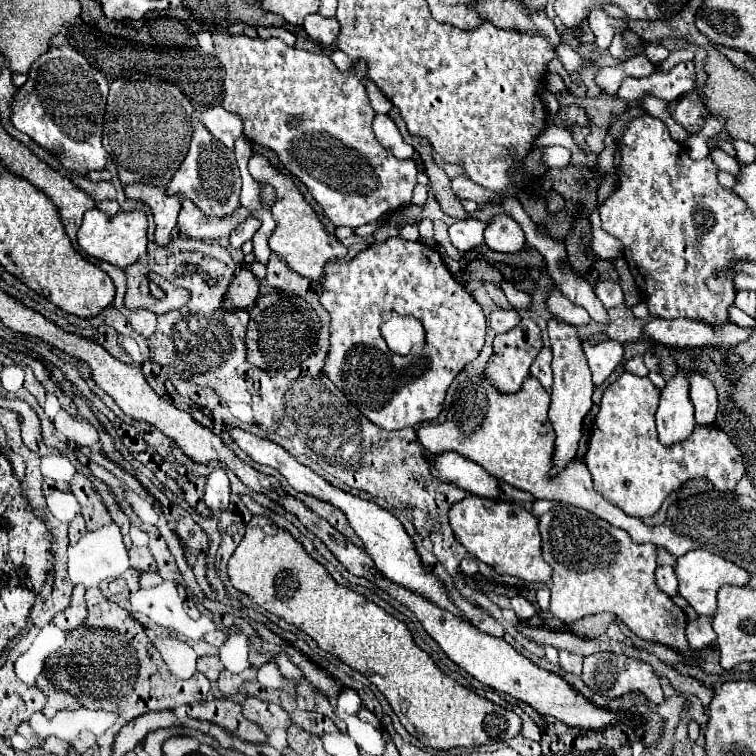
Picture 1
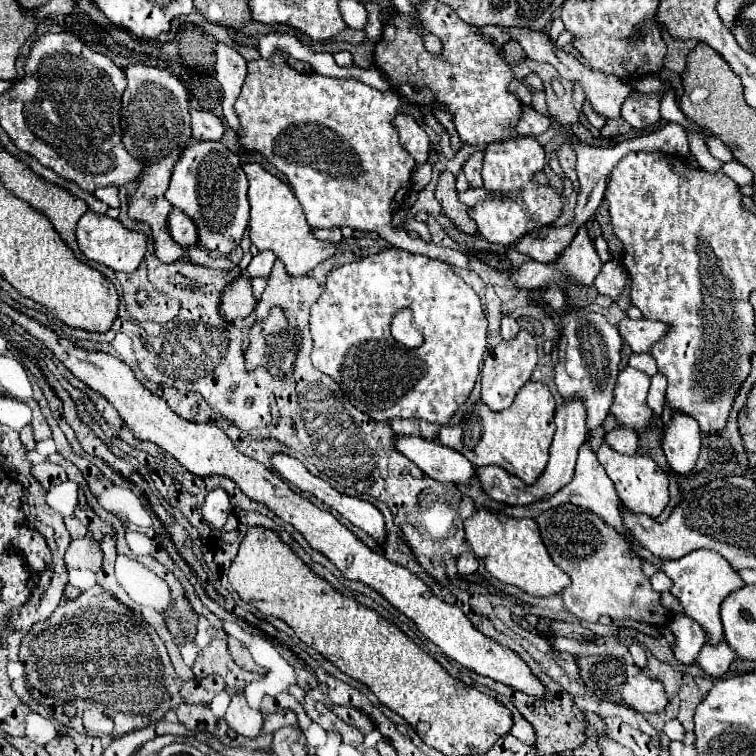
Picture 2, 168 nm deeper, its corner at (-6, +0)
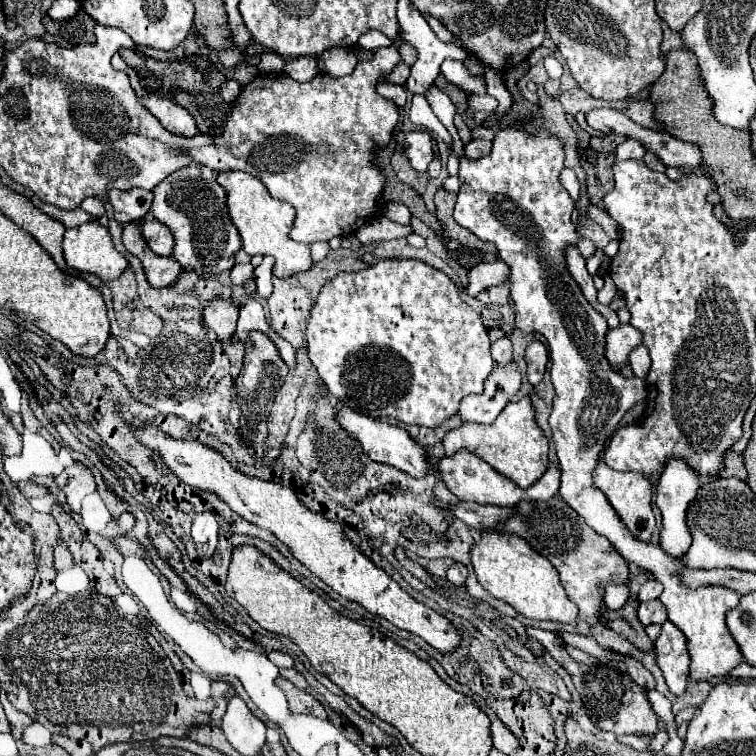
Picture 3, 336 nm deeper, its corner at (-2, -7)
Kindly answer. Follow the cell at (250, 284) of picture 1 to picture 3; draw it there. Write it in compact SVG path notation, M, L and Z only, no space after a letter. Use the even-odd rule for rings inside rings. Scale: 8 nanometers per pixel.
M214 299L210 301L204 311L204 325L216 333L216 337L230 339L236 331L236 321L238 321L238 307L230 299Z

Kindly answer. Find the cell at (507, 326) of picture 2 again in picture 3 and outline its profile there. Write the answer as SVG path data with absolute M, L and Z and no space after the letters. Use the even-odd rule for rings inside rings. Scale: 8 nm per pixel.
M500 337L498 341L492 343L492 349L490 349L490 355L492 359L498 363L498 365L508 365L512 361L512 343L508 337Z

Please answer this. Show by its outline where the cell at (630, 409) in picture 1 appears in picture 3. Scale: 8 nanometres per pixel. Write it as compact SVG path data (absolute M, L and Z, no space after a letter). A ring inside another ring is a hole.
M598 463L594 469L594 487L598 487L612 509L618 513L622 523L628 527L628 531L638 541L650 541L650 535L654 533L654 513L652 513L652 481L648 477L642 477L640 473L620 473L610 469L606 463Z

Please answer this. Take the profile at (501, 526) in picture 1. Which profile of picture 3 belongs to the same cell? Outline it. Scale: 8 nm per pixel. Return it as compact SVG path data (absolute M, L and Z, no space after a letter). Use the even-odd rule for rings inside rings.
M482 533L482 539L472 547L472 567L480 581L480 585L496 599L512 605L516 613L538 619L538 621L558 621L576 625L578 607L566 597L558 581L556 569L534 549L520 541L514 535L496 535L496 533Z

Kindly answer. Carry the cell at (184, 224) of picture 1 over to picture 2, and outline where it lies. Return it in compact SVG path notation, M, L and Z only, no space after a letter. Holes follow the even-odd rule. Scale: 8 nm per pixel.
M172 210L168 216L168 224L170 224L170 234L172 238L182 246L194 246L198 242L198 230L196 224L182 212L182 210Z

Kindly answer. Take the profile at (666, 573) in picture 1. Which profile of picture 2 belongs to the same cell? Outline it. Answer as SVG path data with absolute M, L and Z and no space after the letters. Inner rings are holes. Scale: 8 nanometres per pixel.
M656 572L656 574L650 578L650 582L652 582L652 588L654 588L656 592L666 592L666 590L672 588L672 580L670 580L664 572Z

